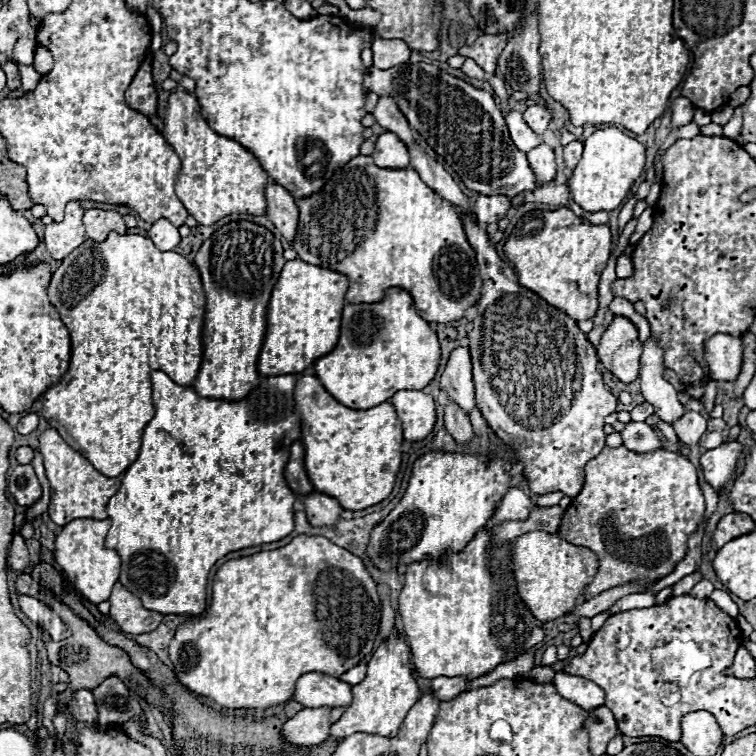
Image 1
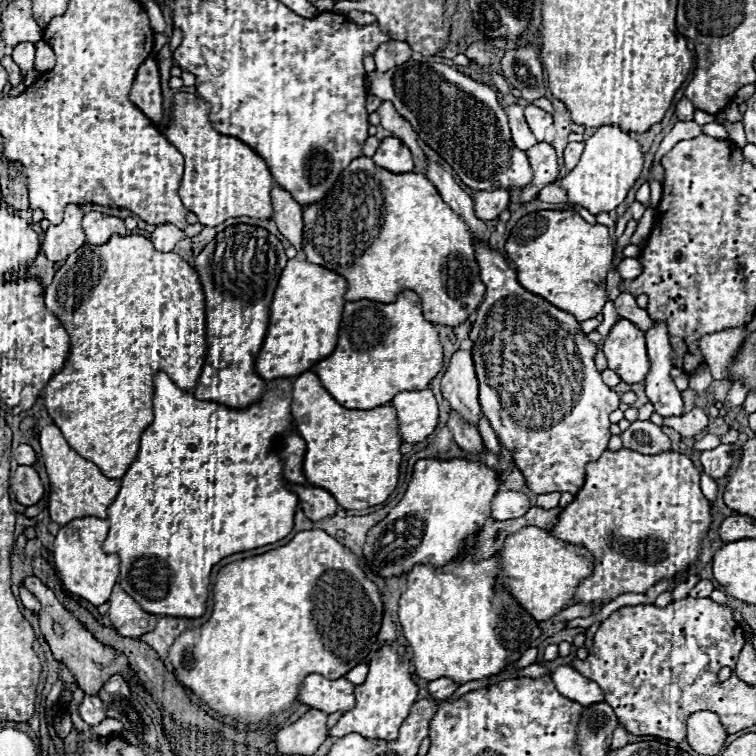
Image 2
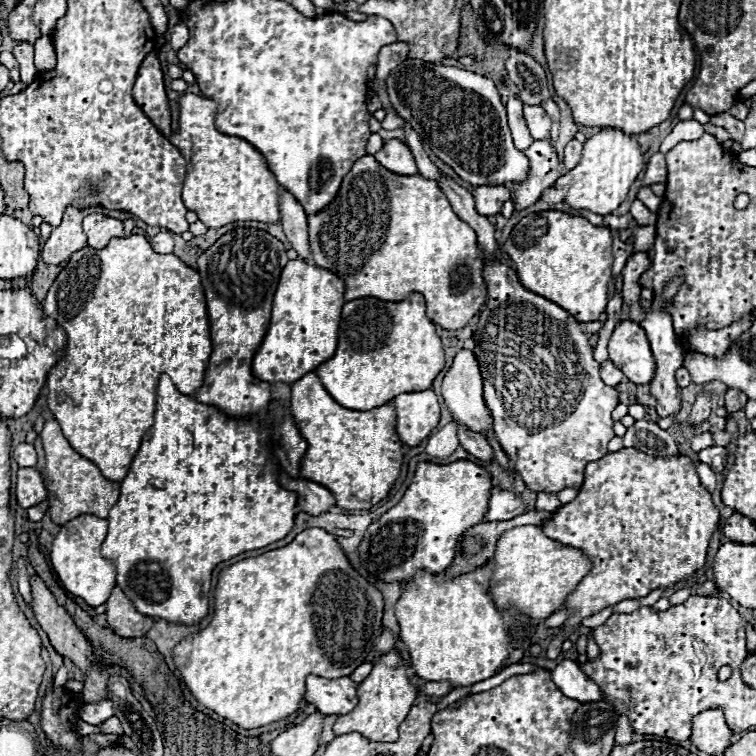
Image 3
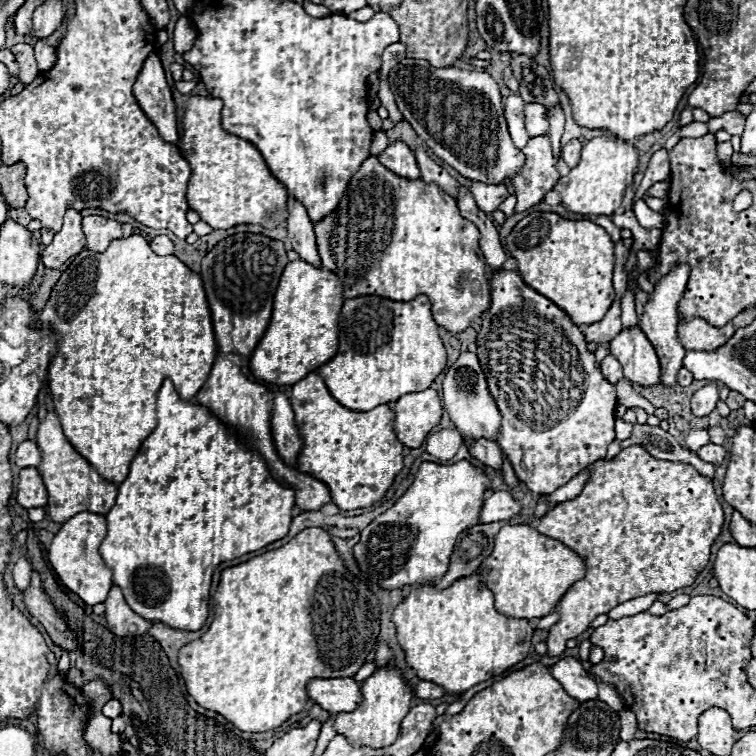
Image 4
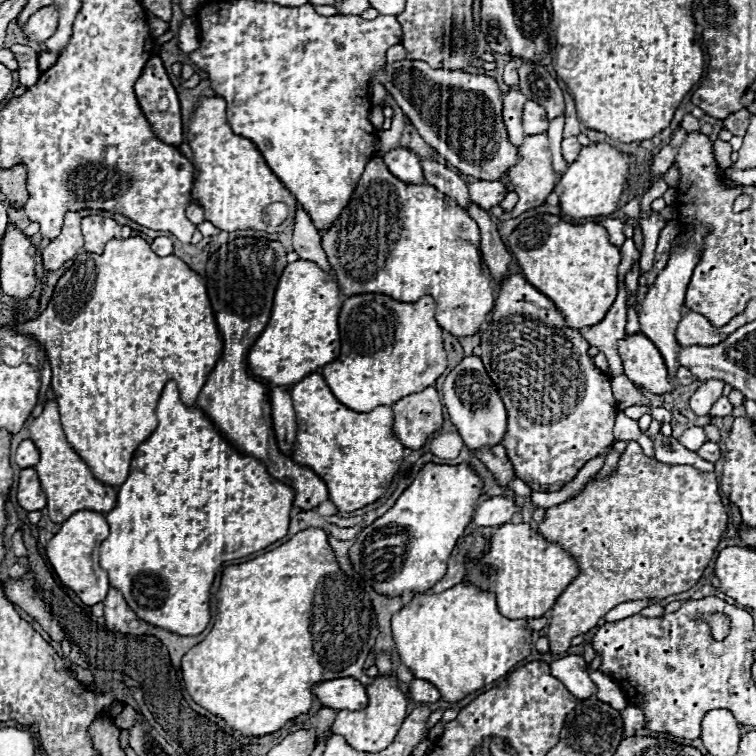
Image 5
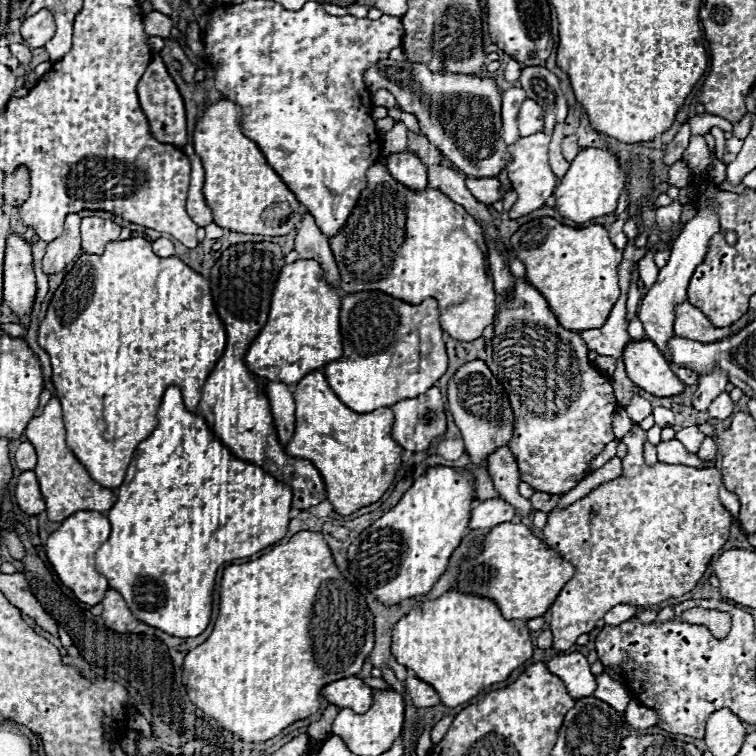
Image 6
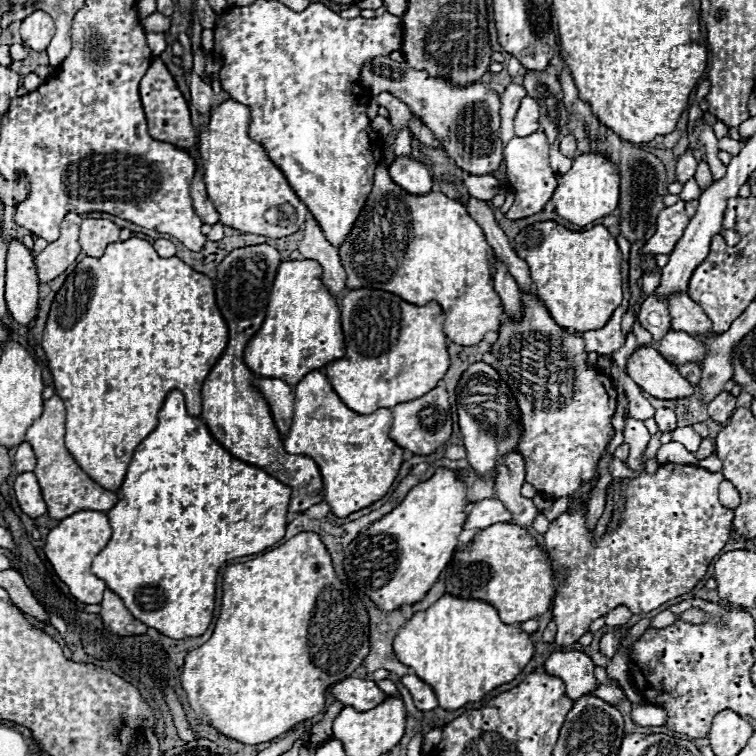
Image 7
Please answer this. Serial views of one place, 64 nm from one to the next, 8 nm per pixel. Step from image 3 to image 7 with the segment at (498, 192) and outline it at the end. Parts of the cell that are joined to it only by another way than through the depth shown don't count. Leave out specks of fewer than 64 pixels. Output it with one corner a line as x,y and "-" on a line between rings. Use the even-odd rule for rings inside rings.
470,174
464,180
464,186
468,188
468,194
478,200
492,200
498,194
498,180
492,174

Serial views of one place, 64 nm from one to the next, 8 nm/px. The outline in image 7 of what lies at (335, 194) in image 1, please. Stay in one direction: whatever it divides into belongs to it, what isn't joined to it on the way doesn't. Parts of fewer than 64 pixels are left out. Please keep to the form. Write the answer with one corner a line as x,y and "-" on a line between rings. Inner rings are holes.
384,166
376,168
374,172
374,186
370,198
360,212
348,240
340,246
340,260
346,268
346,288
376,288
394,292
410,304
424,306
428,302
438,302
446,312
444,334
460,346
476,346
486,332
500,330
500,316
504,314
502,302
492,288
494,268
494,252
492,246
486,242
482,228
478,222
468,214
466,206
458,200
444,196
442,192
430,192
420,196
410,196
398,184
392,182
388,170

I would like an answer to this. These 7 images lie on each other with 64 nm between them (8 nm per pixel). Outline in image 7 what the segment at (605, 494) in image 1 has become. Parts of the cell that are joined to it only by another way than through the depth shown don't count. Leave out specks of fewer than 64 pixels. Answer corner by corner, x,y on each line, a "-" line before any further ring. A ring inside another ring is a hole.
626,418
624,440
630,444
630,456
626,466
638,470
638,478
626,478
614,486
614,500
620,494
626,496
626,506
622,512
620,526
612,534
604,534
598,544
594,544
594,534
586,530
584,512
562,514
558,516
548,532
546,532
546,552
554,564
554,570
564,570
564,578
558,584
558,592
554,596
554,620
558,624
556,642
560,646
574,644
582,634
588,632
588,626
606,616
610,610
618,606
630,608
632,614
648,614
654,608
662,606
670,598
682,596
690,592
706,574
710,560
720,554
724,544
732,532
734,510
722,506
718,502
718,484
724,480
722,472
708,472
698,466
686,464
662,464
656,474
648,474
642,466
642,454
650,440
650,434
642,420

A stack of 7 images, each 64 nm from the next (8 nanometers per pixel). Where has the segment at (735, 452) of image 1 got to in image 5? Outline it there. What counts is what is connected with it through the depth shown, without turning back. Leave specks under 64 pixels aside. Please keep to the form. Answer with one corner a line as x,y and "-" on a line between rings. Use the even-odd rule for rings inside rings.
704,442
702,444
702,448
698,450
698,456
700,458
704,458
704,460
708,460
708,462
716,462
718,458
720,458
720,446
716,444
716,442

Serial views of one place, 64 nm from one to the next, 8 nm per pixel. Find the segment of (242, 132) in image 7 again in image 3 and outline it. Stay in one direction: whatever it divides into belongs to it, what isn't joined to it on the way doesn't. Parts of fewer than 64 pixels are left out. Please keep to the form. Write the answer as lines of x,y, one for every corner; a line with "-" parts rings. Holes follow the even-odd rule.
184,94
180,98
180,128
172,134
170,142
180,148
188,162
182,190
186,208
196,212
208,228
222,228
236,220
276,224
280,220
280,184
252,144
216,130
216,108
218,104
204,96

